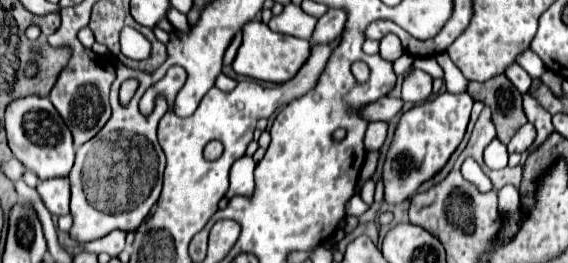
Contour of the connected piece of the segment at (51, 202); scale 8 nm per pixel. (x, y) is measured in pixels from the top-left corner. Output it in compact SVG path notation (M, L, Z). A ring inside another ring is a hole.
M52 178L52 180L44 180L38 182L36 186L44 206L50 210L50 214L54 216L64 216L70 214L70 184L68 178Z

